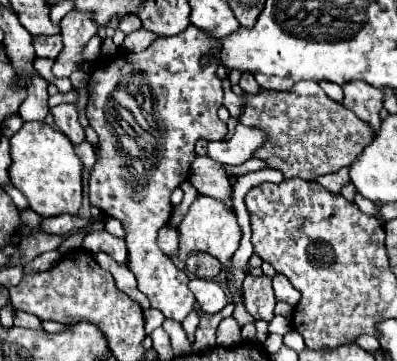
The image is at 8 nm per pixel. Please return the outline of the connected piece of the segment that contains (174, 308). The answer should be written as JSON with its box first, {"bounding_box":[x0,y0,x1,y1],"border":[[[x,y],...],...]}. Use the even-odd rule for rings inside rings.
{"bounding_box":[87,24,227,322],"border":[[[191,24],[185,34],[157,38],[155,44],[139,54],[139,62],[135,60],[137,54],[129,54],[107,64],[99,62],[91,74],[93,92],[87,106],[87,118],[99,134],[95,146],[97,162],[89,178],[91,204],[103,214],[121,220],[127,232],[125,242],[129,252],[125,264],[135,274],[137,288],[149,298],[151,308],[157,308],[165,318],[179,322],[193,310],[195,296],[187,286],[189,276],[183,270],[177,270],[175,264],[157,250],[157,230],[169,222],[173,212],[169,202],[171,192],[189,176],[191,162],[197,156],[195,142],[201,138],[223,140],[227,136],[227,124],[217,116],[217,110],[223,104],[223,86],[215,74],[217,66],[205,66],[205,70],[201,70],[201,54],[205,54],[209,46],[217,46],[217,42],[219,40],[205,40],[205,34]],[[117,90],[125,90],[133,98],[131,104],[115,98]],[[111,98],[125,106],[137,124],[155,138],[157,148],[153,150],[153,156],[131,156],[127,162],[127,154],[117,146],[117,136],[105,118],[105,108]],[[137,160],[141,160],[143,166]]]}

